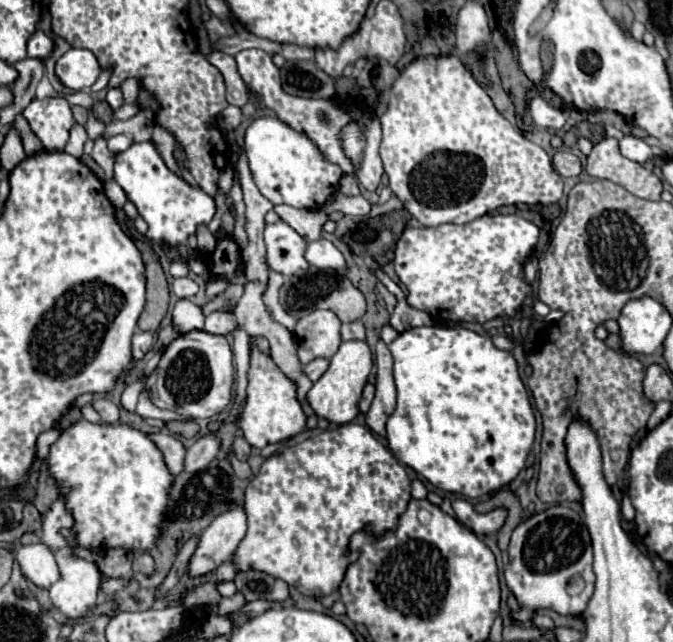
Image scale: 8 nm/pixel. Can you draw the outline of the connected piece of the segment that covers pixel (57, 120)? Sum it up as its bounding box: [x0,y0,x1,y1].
[24,97,76,151]

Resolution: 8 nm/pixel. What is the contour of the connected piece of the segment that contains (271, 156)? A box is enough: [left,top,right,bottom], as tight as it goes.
[244,117,344,209]

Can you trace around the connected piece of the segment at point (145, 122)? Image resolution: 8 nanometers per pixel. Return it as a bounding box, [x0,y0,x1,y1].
[102,109,154,142]

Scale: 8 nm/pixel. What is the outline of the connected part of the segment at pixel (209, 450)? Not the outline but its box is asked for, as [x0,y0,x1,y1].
[184,435,220,473]

